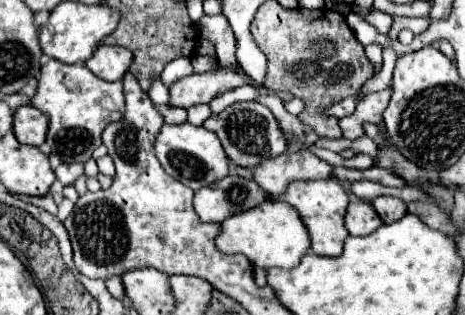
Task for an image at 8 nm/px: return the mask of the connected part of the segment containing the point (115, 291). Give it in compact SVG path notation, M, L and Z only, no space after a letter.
M110 277L110 279L106 279L106 287L108 287L108 291L114 295L114 297L118 297L118 299L126 299L126 293L124 293L124 285L122 285L122 279L120 277Z

